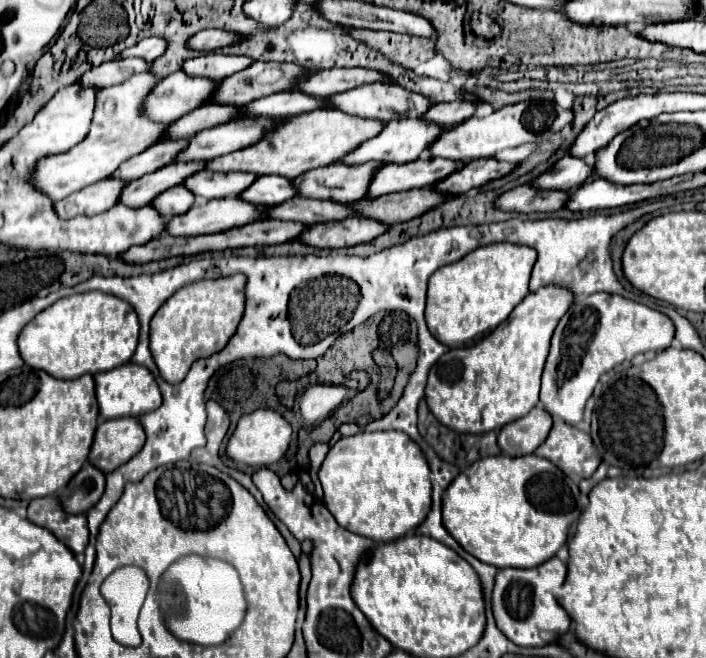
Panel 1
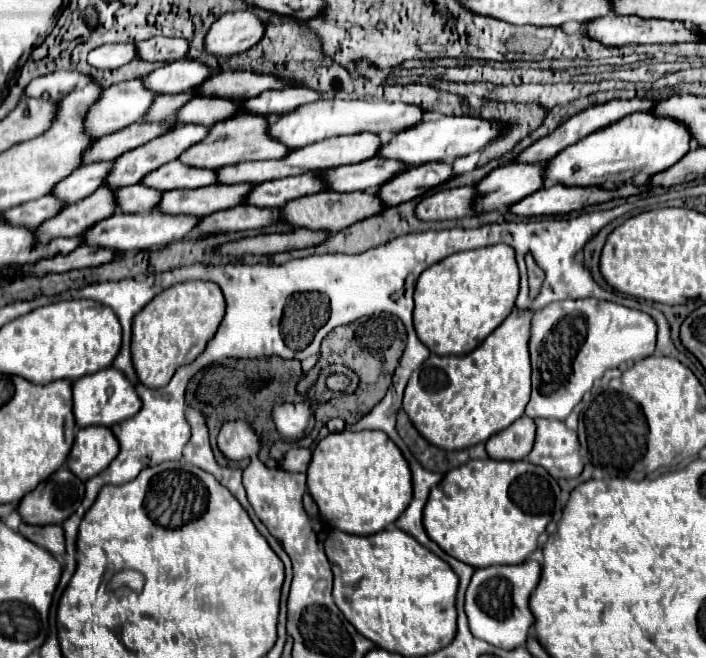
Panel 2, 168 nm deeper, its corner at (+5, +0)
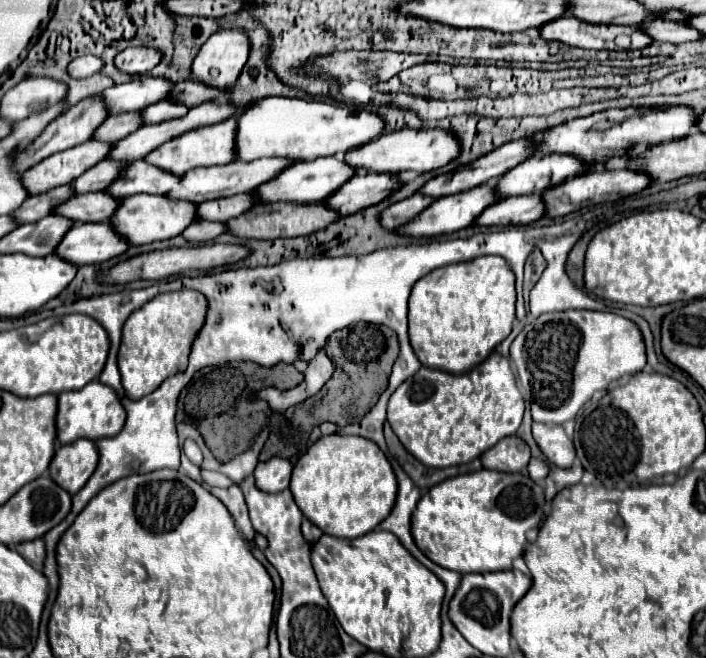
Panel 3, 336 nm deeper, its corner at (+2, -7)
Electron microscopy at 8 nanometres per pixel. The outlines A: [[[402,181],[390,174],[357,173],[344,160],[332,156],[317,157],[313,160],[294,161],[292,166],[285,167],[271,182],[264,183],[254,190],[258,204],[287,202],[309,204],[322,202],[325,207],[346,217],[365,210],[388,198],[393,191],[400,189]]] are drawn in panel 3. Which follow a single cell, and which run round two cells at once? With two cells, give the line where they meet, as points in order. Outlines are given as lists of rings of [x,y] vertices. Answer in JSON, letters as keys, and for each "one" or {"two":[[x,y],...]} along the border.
{"A":{"two":[[356,172],[339,188],[321,201]]}}

